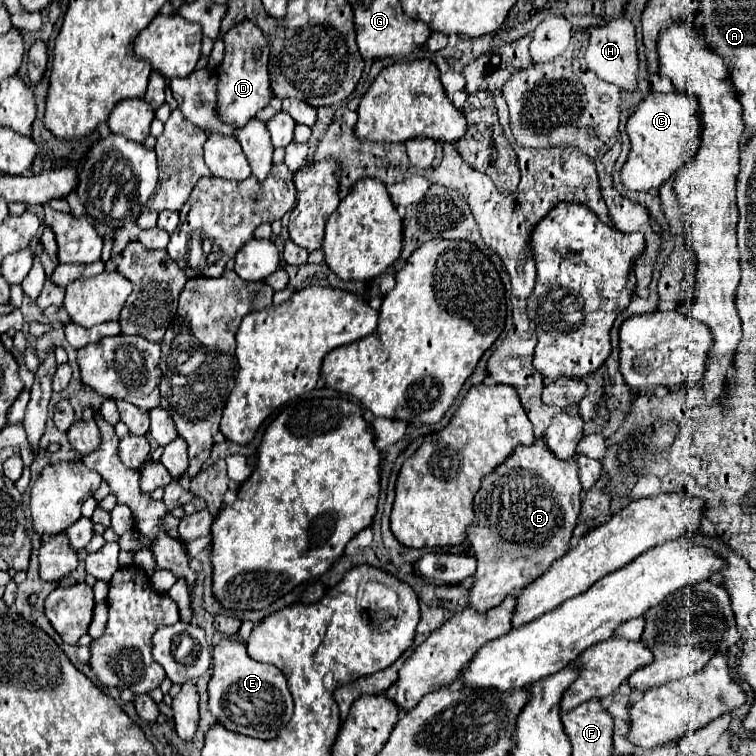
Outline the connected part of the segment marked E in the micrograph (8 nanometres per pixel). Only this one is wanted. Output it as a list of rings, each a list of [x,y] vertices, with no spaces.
[[[221,639],[213,649],[213,673],[209,679],[209,711],[229,731],[257,737],[275,739],[287,727],[293,715],[293,699],[287,689],[285,675],[267,663],[257,663],[247,655],[245,643]]]

